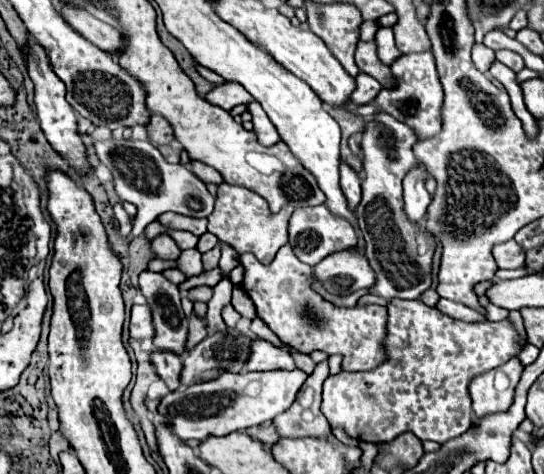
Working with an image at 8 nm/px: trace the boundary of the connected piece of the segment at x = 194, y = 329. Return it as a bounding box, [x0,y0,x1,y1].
[187,317,207,351]

